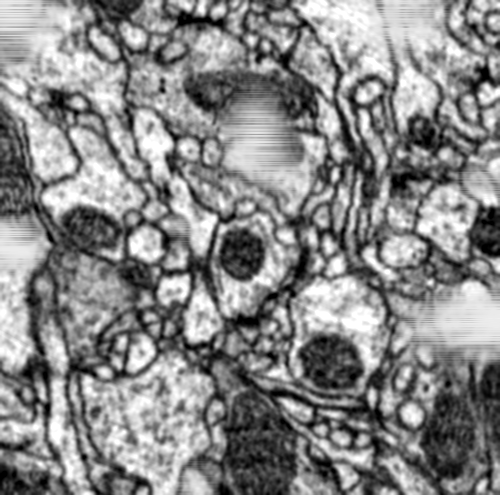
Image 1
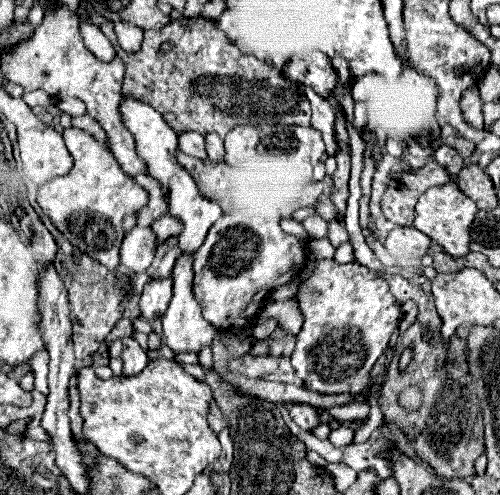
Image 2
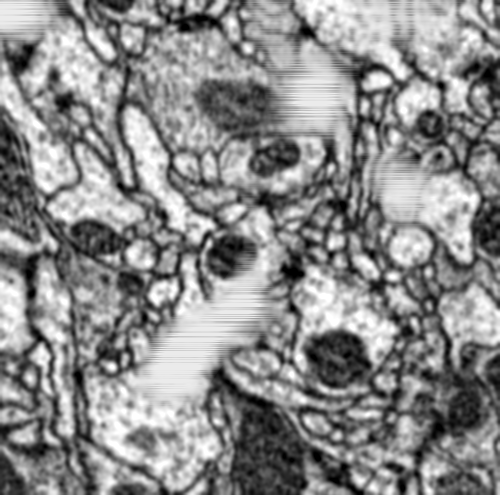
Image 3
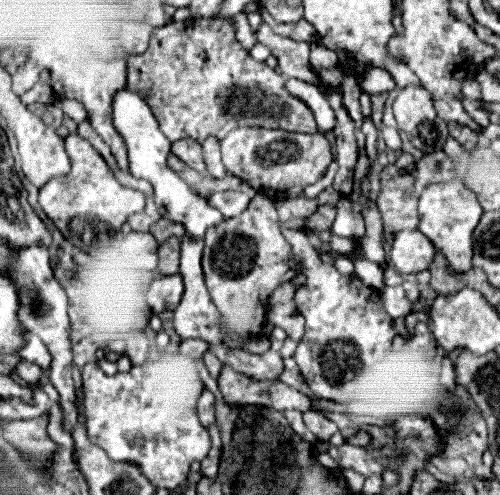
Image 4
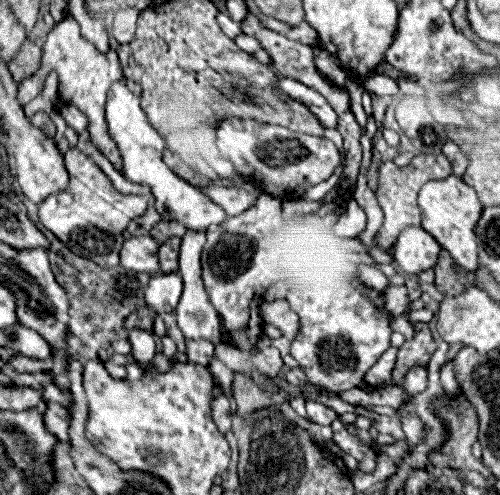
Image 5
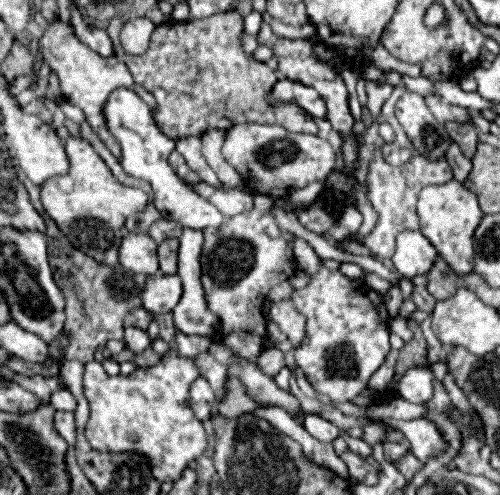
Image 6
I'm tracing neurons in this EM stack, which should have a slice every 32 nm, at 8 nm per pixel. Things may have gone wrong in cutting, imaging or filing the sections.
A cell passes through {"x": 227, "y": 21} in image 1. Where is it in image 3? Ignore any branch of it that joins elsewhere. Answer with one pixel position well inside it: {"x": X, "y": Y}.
{"x": 232, "y": 27}

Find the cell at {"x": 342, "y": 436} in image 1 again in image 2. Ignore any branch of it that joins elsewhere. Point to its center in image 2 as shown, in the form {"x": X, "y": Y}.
{"x": 342, "y": 437}

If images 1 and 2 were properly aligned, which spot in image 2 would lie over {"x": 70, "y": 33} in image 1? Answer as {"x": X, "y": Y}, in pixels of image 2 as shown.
{"x": 68, "y": 38}

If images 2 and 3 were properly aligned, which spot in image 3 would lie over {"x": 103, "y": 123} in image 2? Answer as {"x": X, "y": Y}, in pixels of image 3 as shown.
{"x": 107, "y": 135}

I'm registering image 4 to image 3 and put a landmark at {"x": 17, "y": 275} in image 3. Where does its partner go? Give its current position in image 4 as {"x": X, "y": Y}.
{"x": 10, "y": 274}

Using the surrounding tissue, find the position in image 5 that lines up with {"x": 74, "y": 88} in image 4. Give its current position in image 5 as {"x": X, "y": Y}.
{"x": 77, "y": 91}

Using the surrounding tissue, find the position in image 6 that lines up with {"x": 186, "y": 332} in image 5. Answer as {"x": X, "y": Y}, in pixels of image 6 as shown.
{"x": 181, "y": 330}

